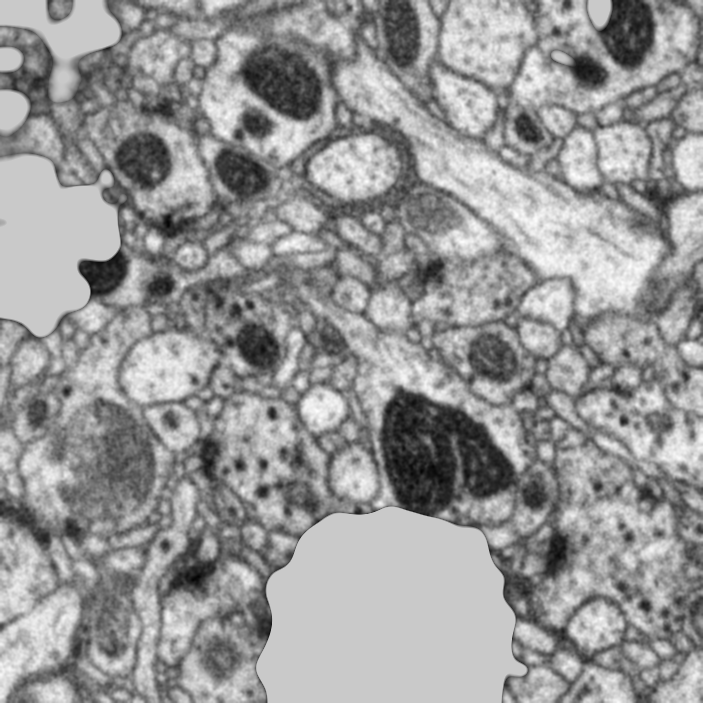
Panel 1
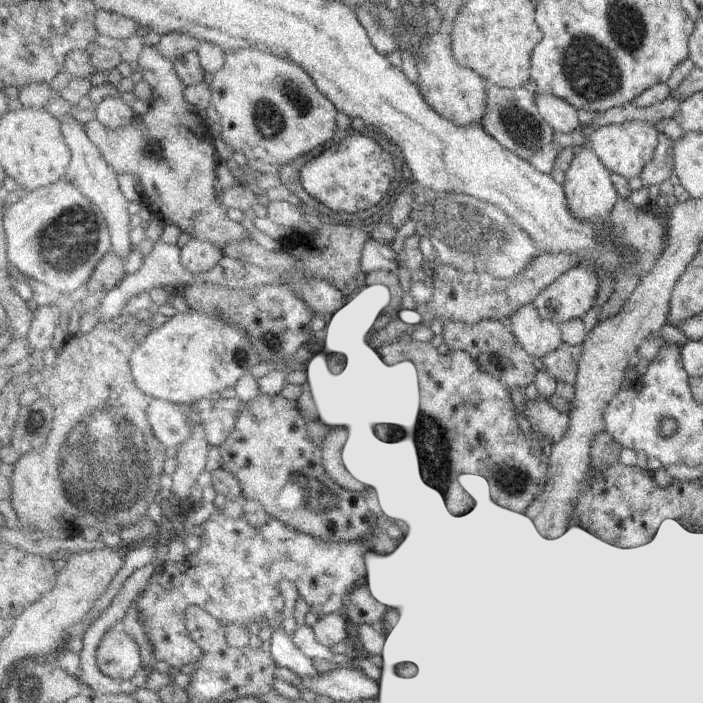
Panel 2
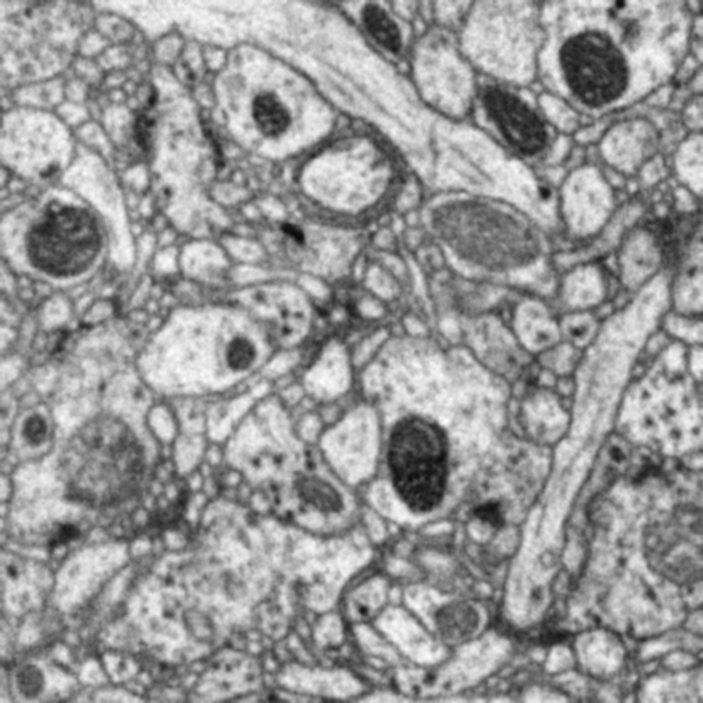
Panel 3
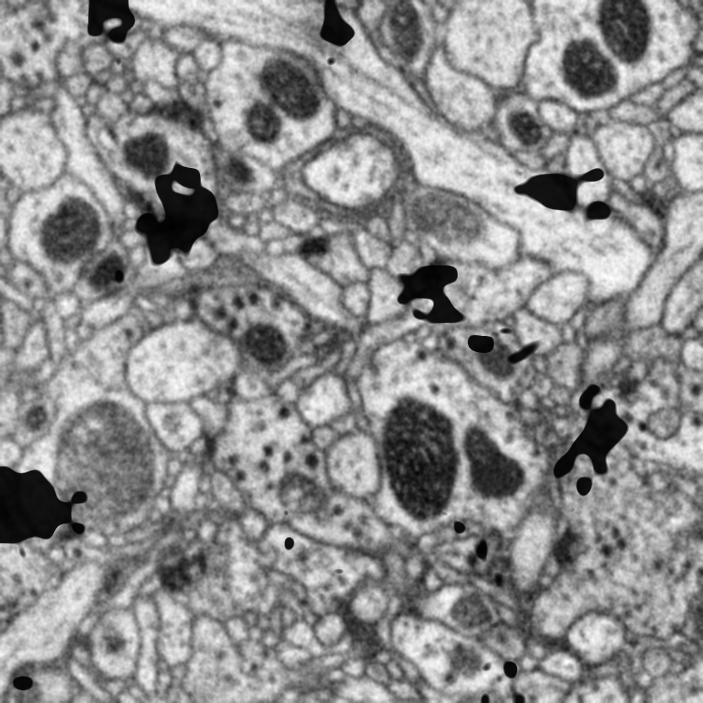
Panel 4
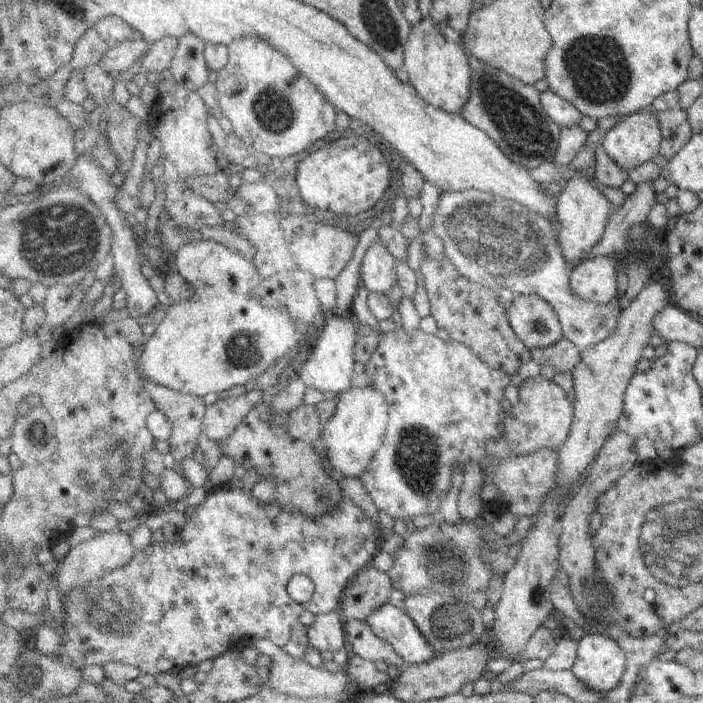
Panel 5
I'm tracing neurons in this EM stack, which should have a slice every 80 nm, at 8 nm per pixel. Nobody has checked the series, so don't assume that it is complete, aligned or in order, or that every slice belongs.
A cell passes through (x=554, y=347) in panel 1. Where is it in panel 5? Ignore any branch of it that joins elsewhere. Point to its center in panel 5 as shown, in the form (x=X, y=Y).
(x=537, y=323)

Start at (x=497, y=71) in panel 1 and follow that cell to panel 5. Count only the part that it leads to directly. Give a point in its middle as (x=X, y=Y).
(x=510, y=34)

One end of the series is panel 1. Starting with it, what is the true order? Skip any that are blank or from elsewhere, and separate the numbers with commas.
1, 4, 2, 3, 5

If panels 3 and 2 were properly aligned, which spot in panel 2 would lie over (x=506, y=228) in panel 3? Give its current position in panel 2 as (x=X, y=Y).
(x=506, y=228)

